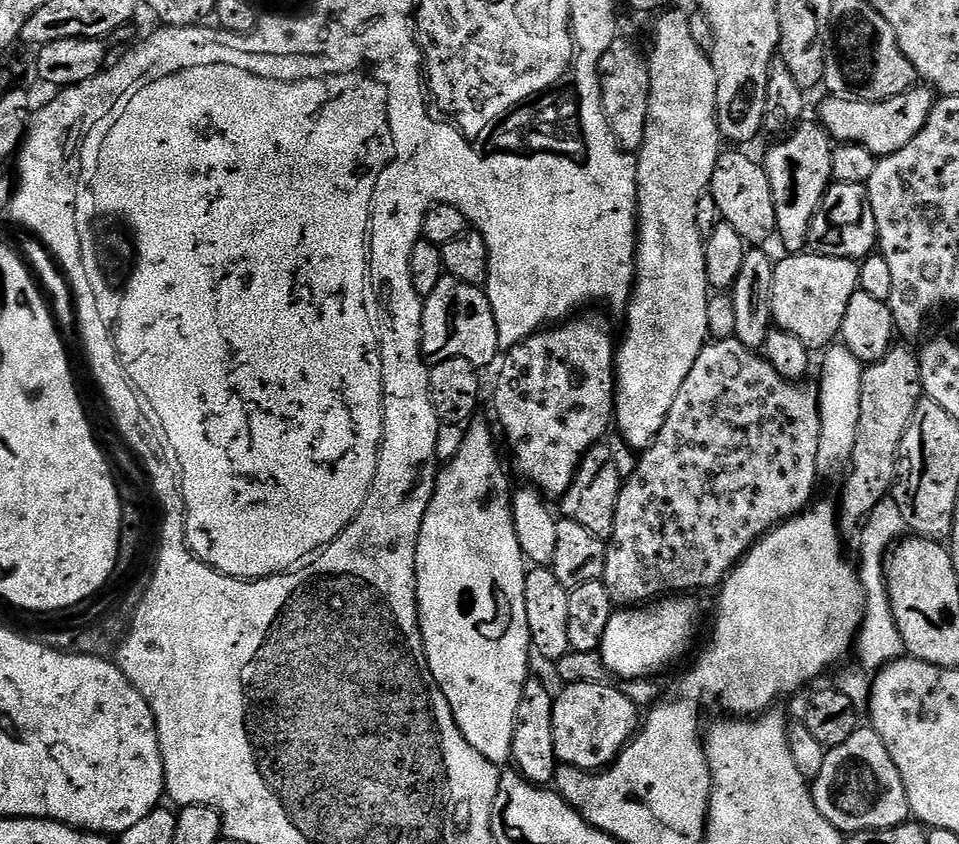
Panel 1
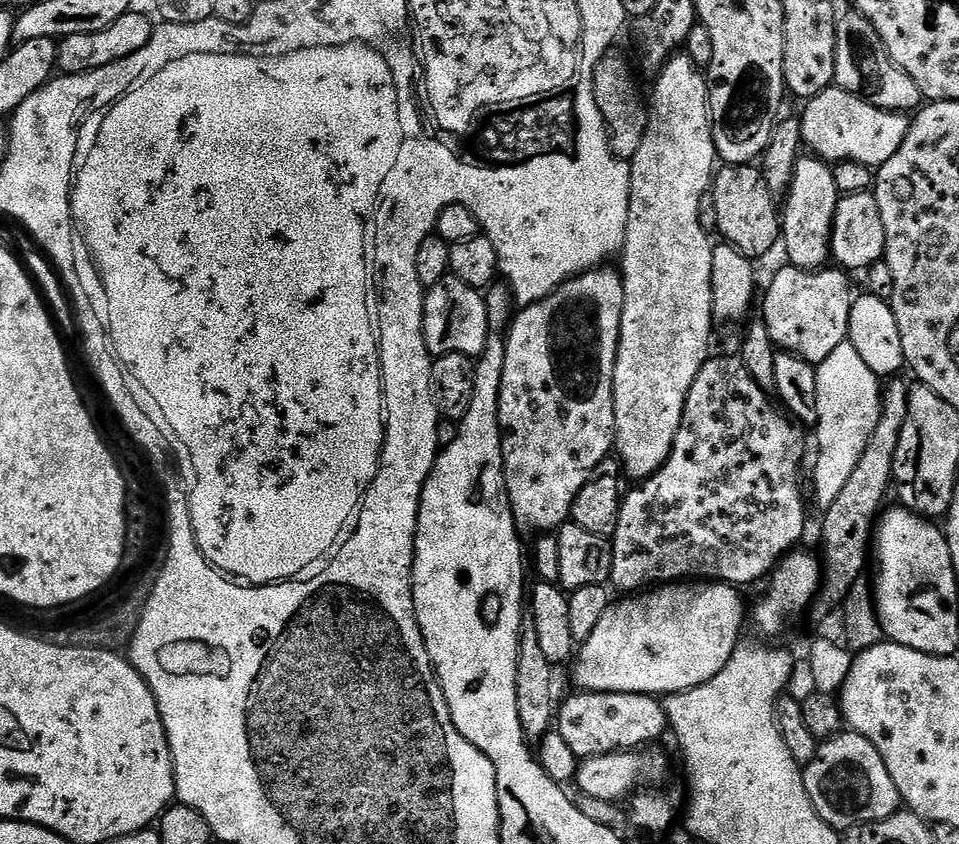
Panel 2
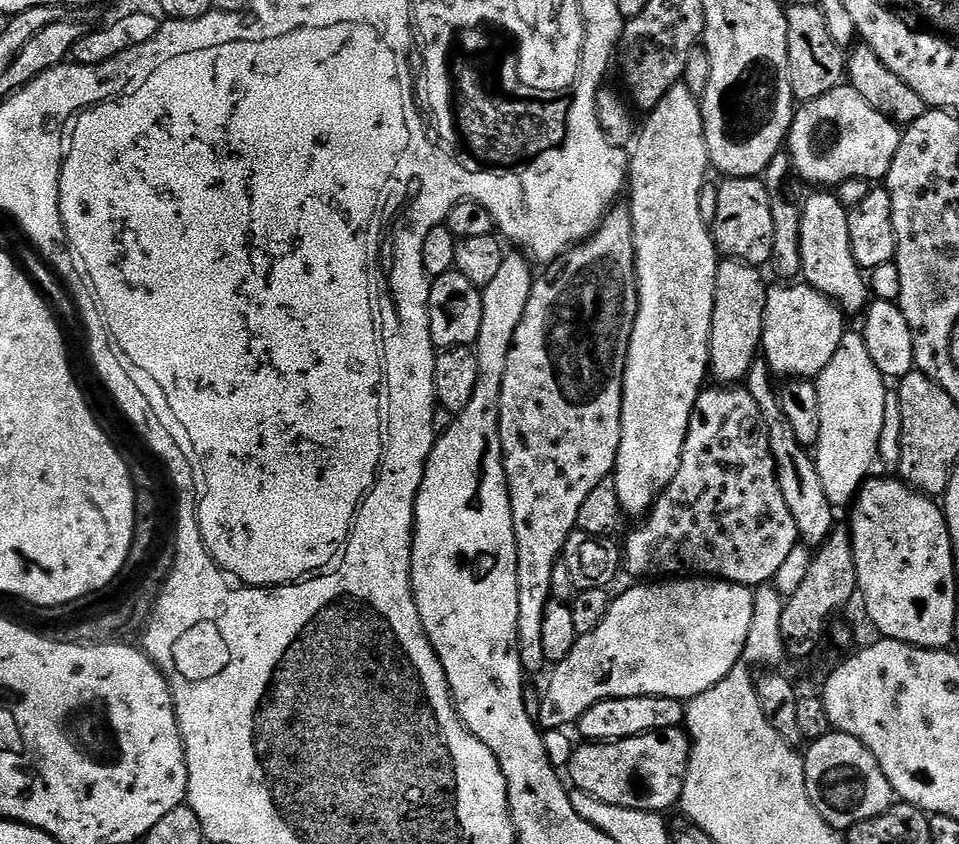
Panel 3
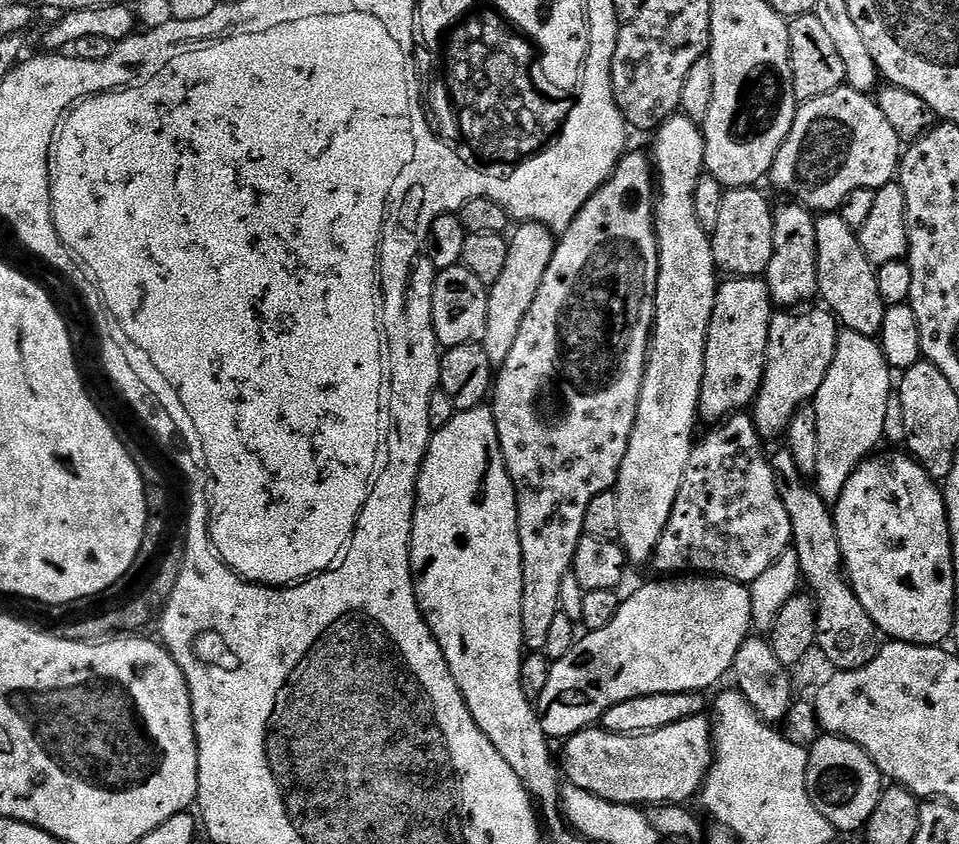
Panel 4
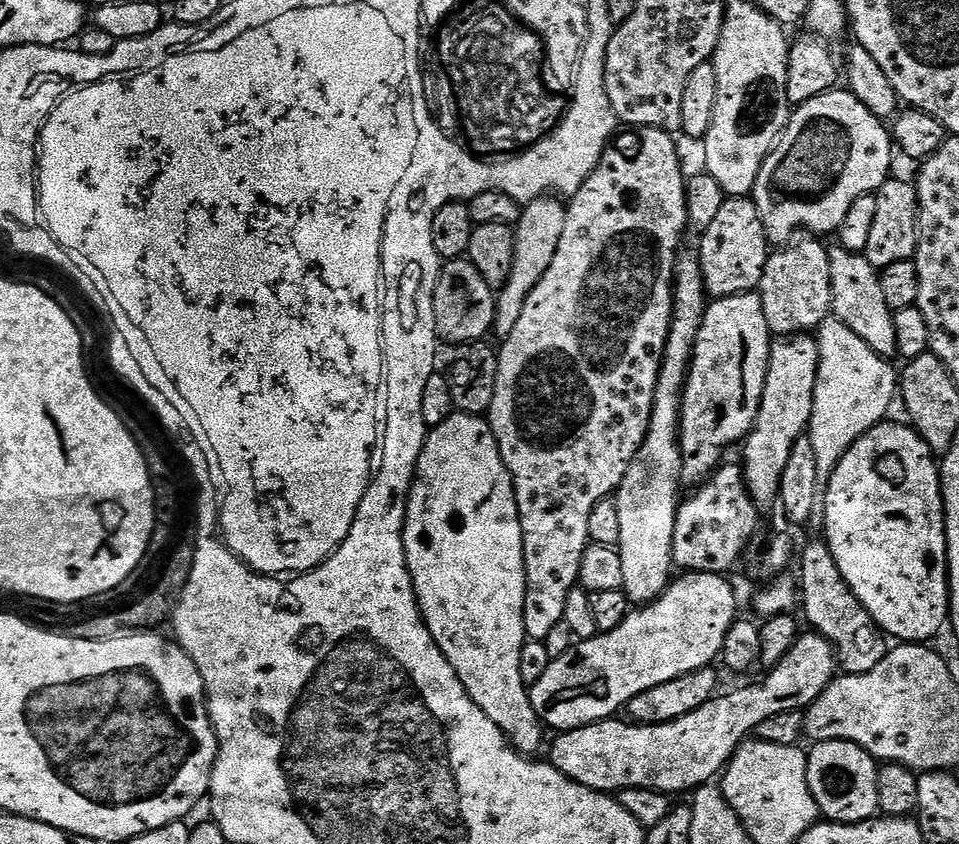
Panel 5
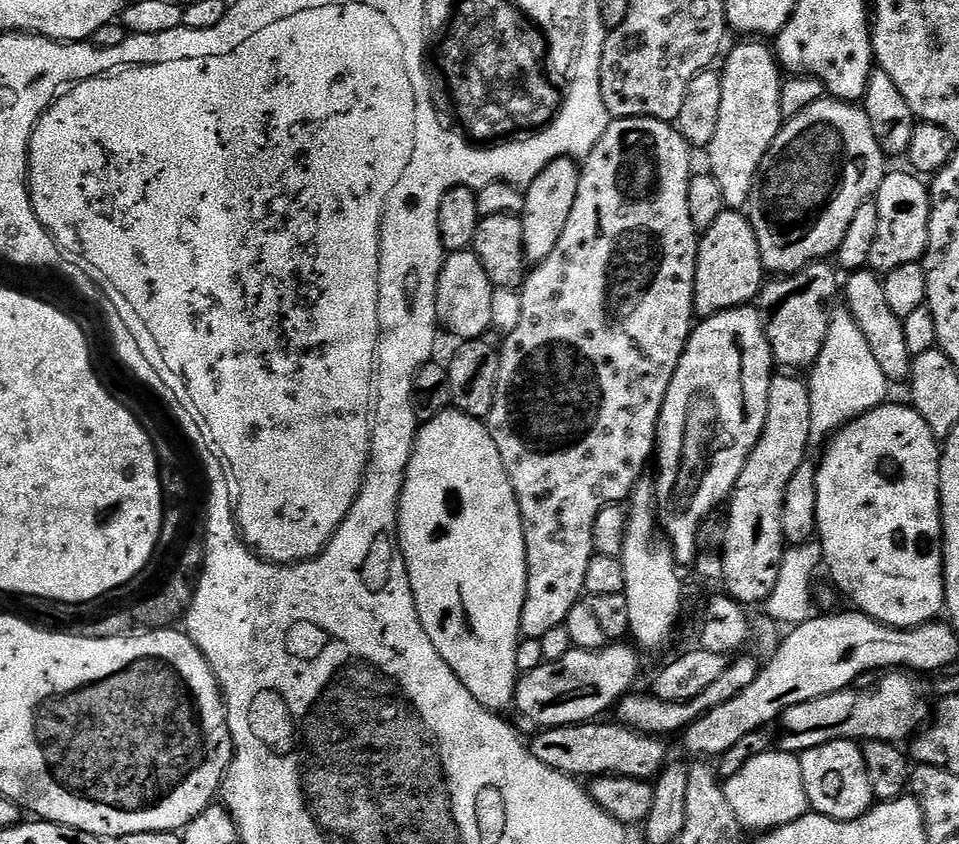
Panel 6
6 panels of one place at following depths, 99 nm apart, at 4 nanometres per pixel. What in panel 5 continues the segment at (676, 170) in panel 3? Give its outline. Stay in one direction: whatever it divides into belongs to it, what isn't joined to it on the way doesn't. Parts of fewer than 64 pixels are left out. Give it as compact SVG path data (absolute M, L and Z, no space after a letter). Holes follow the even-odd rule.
M681 259L676 266L672 325L658 374L658 386L650 414L650 430L638 454L634 454L634 462L630 462L626 478L622 478L614 493L614 499L618 502L618 522L622 526L622 538L618 545L622 558L622 590L636 606L650 604L659 598L668 589L674 576L672 543L676 510L681 499L680 488L682 489L680 397L688 380L692 348L696 344L696 335L704 320L705 307L706 293L699 259Z

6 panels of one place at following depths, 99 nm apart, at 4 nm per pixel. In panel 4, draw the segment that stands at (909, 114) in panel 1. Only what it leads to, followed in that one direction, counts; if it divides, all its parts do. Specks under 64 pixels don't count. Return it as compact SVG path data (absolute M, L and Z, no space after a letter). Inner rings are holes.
M841 86L830 94L805 100L797 107L786 142L778 150L772 163L770 181L780 192L789 192L805 208L816 214L832 214L840 209L846 198L859 188L884 188L893 183L900 166L902 141L894 134L894 126L886 122L879 103L871 95Z

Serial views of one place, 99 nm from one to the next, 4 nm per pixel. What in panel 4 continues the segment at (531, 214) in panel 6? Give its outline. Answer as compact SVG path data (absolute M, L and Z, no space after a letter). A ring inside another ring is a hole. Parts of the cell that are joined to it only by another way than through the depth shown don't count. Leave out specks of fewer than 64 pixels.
M520 222L511 229L507 241L506 267L498 282L488 290L486 338L482 343L489 354L506 354L513 348L518 330L522 330L522 322L538 294L538 286L542 286L542 274L546 274L546 266L550 266L550 258L554 258L557 237L545 224Z

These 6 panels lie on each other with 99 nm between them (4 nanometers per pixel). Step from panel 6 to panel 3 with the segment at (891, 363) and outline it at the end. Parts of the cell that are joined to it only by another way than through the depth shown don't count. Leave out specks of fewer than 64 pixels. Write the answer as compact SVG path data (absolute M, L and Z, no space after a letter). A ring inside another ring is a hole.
M816 190L804 201L804 208L800 212L800 250L802 252L802 273L803 283L808 284L814 290L818 290L824 296L839 306L840 311L845 314L857 312L863 313L870 303L870 284L860 263L854 258L850 246L850 222L848 221L849 209L838 202L835 194L828 190Z

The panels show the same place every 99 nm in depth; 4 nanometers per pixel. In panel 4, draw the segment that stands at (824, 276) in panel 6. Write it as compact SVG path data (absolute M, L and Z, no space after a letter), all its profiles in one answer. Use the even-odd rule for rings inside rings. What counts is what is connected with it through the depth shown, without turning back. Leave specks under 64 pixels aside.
M799 202L788 203L792 204L777 207L772 213L774 254L770 254L770 266L766 273L768 295L773 305L784 310L792 310L815 301L820 291L816 265L816 216Z

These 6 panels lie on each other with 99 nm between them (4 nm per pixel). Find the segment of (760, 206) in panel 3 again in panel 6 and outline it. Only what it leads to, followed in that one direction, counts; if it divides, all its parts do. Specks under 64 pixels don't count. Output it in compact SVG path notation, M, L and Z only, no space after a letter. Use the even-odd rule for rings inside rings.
M726 210L718 214L714 226L706 229L699 241L692 303L695 315L707 318L732 308L751 305L766 283L766 269L758 246L758 234L754 234L754 226L747 215L740 210Z

